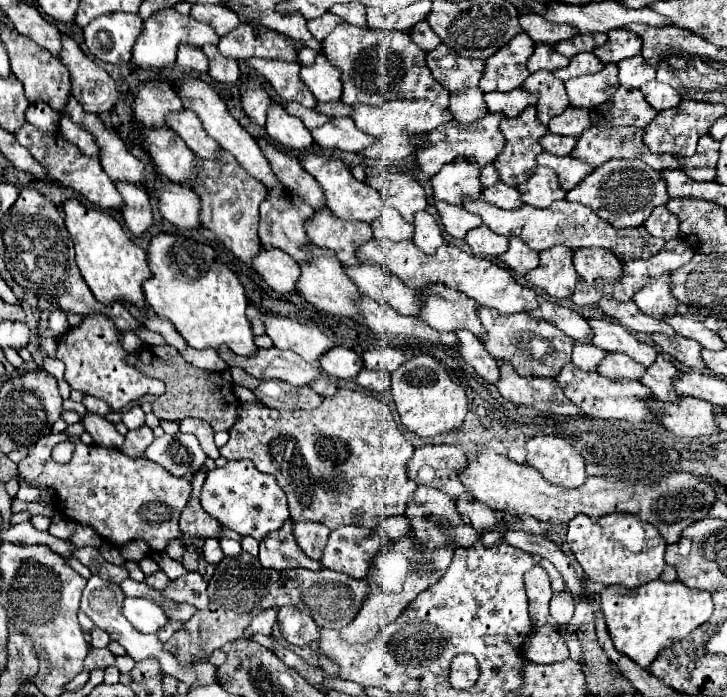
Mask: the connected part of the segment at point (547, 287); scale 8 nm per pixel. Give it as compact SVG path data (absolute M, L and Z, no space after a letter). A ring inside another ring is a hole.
M556 246L540 252L540 266L524 278L528 286L546 292L552 298L570 298L578 282L578 274L572 268L572 250Z

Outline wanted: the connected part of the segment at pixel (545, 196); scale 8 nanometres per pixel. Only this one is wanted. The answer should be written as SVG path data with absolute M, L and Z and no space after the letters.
M540 166L536 168L534 176L518 186L522 200L534 208L548 208L552 202L556 200L564 200L566 190L560 188L560 180L556 176L556 172L552 172L552 168Z

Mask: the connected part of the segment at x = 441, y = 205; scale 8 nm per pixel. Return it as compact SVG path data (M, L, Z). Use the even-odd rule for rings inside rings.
M436 202L436 208L438 208L438 214L440 214L440 220L446 228L446 232L458 240L464 240L464 236L472 230L472 228L478 228L482 224L480 216L476 214L470 214L466 208L462 206L454 206L454 204L448 204L448 202Z

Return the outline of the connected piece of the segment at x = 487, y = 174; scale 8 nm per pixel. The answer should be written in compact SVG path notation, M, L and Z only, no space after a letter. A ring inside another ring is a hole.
M494 166L484 168L484 172L480 172L480 182L482 182L482 190L484 190L484 188L490 188L492 184L496 184L496 182L498 182L498 172L496 172L496 168L494 168Z

